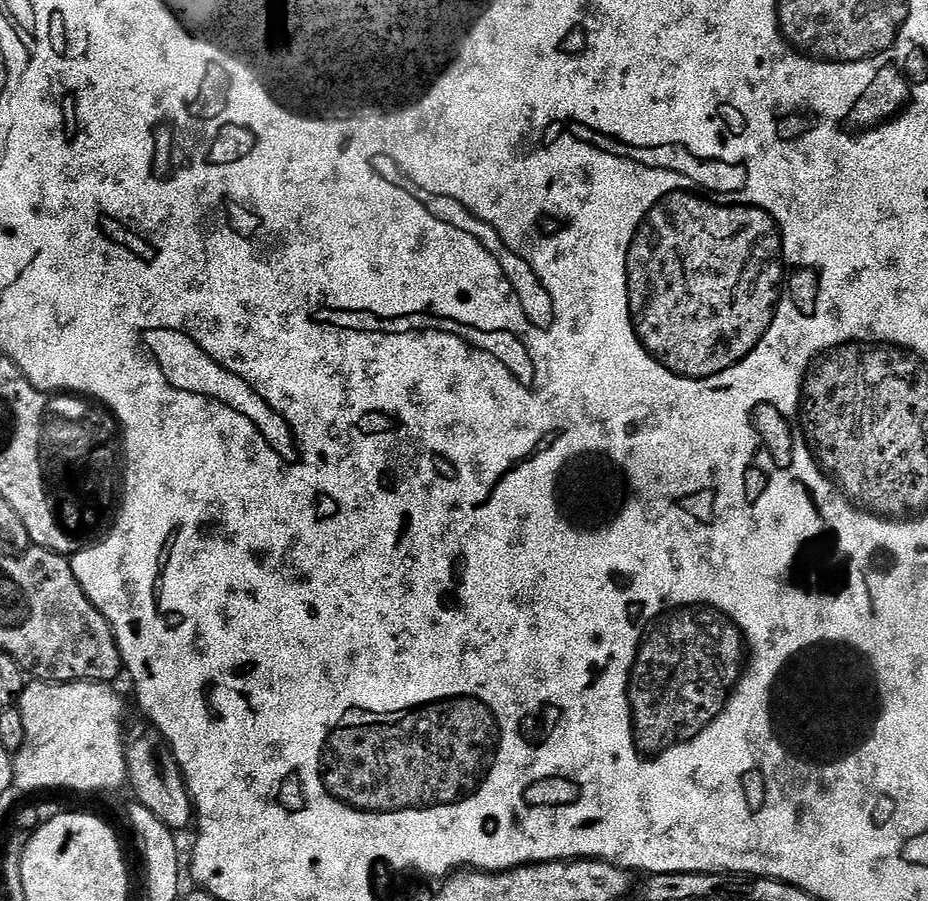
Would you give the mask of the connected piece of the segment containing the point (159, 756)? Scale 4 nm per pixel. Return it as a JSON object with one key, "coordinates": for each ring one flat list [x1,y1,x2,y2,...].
{"coordinates":[[147,730,141,736,136,736,127,741,126,762,128,763,127,783,132,784,135,803,146,806,158,822,162,822,173,833,180,834,183,828,191,829,194,824,194,809,192,796,180,772,178,762,174,758,172,749,167,740,155,730]]}

